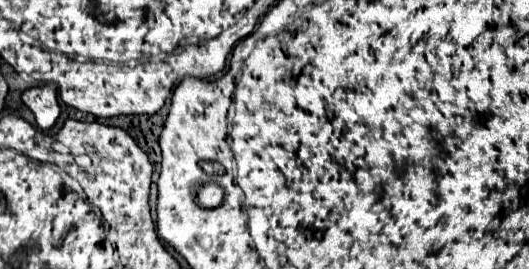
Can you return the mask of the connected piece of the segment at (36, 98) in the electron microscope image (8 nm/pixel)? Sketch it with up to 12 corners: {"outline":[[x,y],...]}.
{"outline":[[57,86],[23,92],[37,126],[49,130],[59,118]]}

